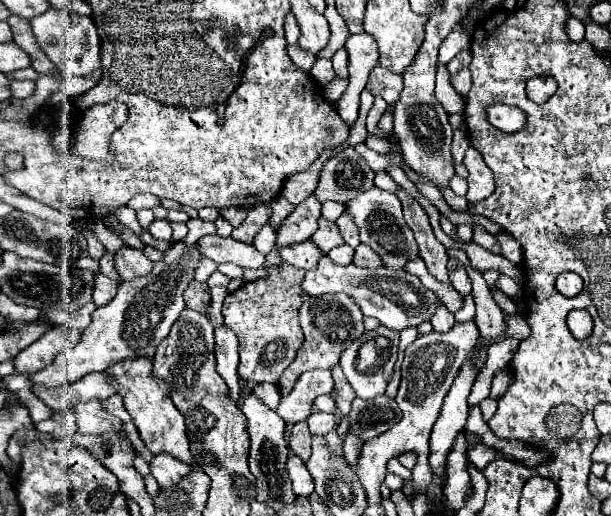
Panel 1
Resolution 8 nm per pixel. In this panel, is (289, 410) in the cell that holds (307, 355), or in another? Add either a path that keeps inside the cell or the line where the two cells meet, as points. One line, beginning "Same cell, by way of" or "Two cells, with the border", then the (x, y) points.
Two cells, with the border (281, 397), (287, 396), (292, 391), (292, 388), (294, 387), (296, 380), (302, 374), (304, 374), (304, 372), (319, 369), (331, 371)

